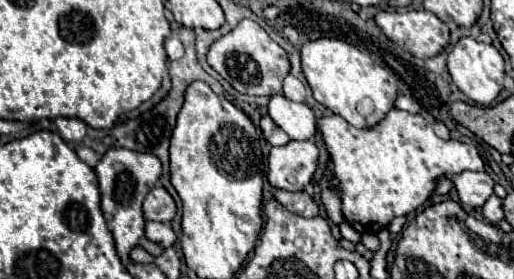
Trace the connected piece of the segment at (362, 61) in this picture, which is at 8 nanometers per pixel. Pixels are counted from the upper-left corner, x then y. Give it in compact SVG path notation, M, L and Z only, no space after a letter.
M319 38L305 42L301 48L301 68L315 100L333 114L343 116L355 128L369 128L377 124L393 108L397 98L397 88L387 84L387 72L361 50L343 40Z

